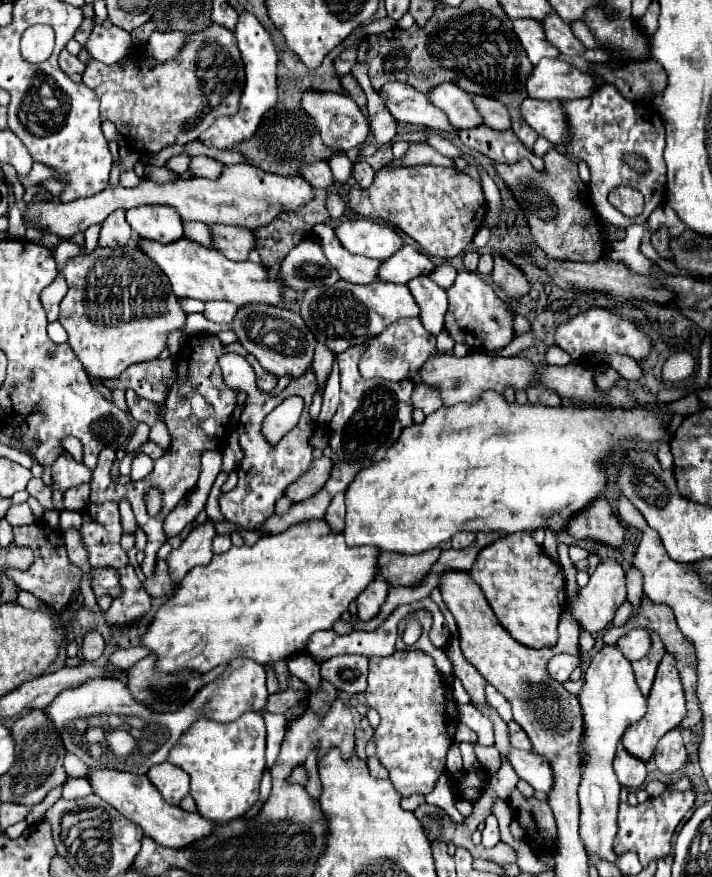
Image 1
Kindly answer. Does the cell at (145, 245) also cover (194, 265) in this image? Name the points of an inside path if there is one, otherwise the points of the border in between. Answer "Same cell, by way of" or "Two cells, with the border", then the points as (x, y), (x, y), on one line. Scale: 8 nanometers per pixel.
Same cell, by way of (174, 265)

